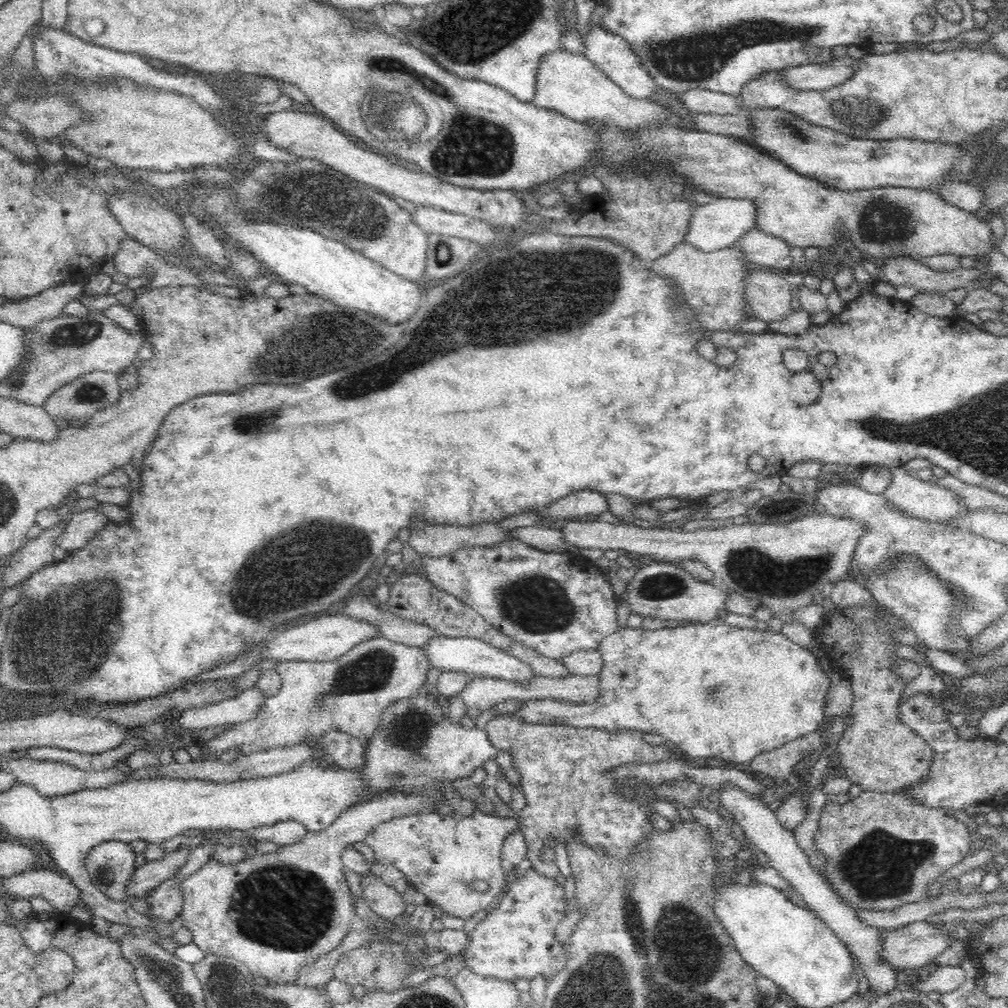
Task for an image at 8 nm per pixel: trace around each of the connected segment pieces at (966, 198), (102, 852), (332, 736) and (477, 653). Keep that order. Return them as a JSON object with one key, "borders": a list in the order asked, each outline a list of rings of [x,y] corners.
{"borders":[[[[950,180],[938,186],[936,190],[948,204],[953,204],[964,212],[976,214],[984,202],[982,190],[978,190],[975,185],[964,184],[957,180]]],[[[110,840],[90,849],[85,867],[92,884],[114,902],[126,901],[126,888],[134,874],[134,858],[128,842]]],[[[330,730],[318,742],[324,754],[330,754],[342,769],[362,771],[366,762],[365,742],[347,732]]],[[[438,636],[438,638],[427,640],[427,643],[423,644],[422,647],[431,666],[443,671],[453,670],[454,672],[481,675],[482,677],[498,677],[518,683],[527,683],[536,676],[536,672],[527,662],[506,654],[491,644],[476,638]]]]}

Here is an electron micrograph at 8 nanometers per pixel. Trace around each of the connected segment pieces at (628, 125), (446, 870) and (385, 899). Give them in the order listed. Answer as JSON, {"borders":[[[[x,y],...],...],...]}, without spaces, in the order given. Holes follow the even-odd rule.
{"borders":[[[[561,49],[542,56],[542,59],[538,68],[536,94],[532,98],[532,103],[538,108],[554,110],[578,122],[612,128],[617,126],[627,130],[632,137],[646,126],[659,126],[664,123],[681,124],[677,116],[672,115],[665,105],[656,103],[654,99],[628,96],[584,54]]],[[[478,808],[466,817],[458,813],[442,816],[436,810],[391,818],[378,824],[368,836],[365,836],[363,842],[372,848],[378,864],[394,866],[401,870],[406,876],[407,882],[426,896],[428,904],[438,906],[442,912],[466,921],[476,912],[489,910],[497,903],[507,877],[501,867],[502,844],[508,838],[508,834],[516,832],[516,830],[519,830],[517,819],[496,813],[485,814]],[[474,880],[488,882],[488,890],[483,893],[474,891],[470,886]]],[[[372,872],[362,875],[360,886],[362,898],[372,911],[386,920],[400,921],[407,905],[402,893],[385,884]]]]}

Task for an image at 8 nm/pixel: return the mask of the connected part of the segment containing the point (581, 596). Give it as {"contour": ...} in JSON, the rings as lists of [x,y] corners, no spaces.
{"contour":[[[510,538],[502,542],[500,546],[494,546],[492,548],[464,548],[456,550],[456,552],[450,552],[450,554],[446,554],[445,556],[422,557],[420,572],[427,576],[432,581],[432,584],[440,590],[455,596],[464,604],[472,606],[473,610],[479,612],[482,619],[487,624],[490,624],[490,627],[493,627],[505,636],[521,642],[526,648],[534,649],[538,654],[546,658],[560,661],[564,656],[568,656],[572,652],[578,652],[578,650],[598,650],[600,642],[619,630],[618,616],[616,616],[616,610],[618,608],[618,601],[616,601],[617,595],[612,591],[612,586],[606,579],[605,571],[598,568],[592,561],[572,553],[544,552],[521,542],[521,540]]]}

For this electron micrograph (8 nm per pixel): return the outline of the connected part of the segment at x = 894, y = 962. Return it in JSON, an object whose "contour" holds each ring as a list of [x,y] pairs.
{"contour":[[[926,920],[916,921],[906,926],[891,929],[882,934],[882,950],[880,955],[897,971],[914,972],[927,964],[934,963],[936,958],[952,944],[948,929],[940,923],[930,923]]]}

